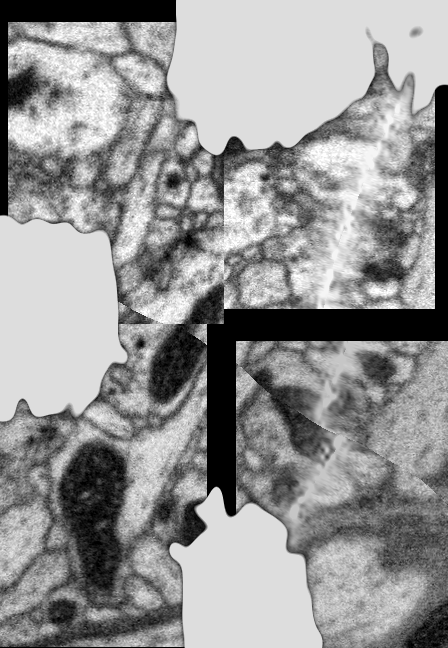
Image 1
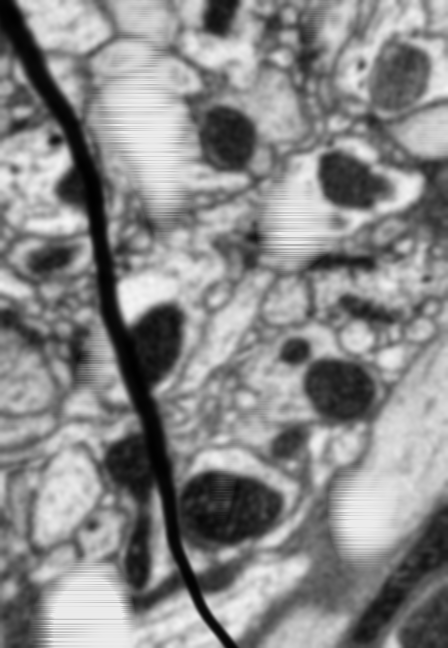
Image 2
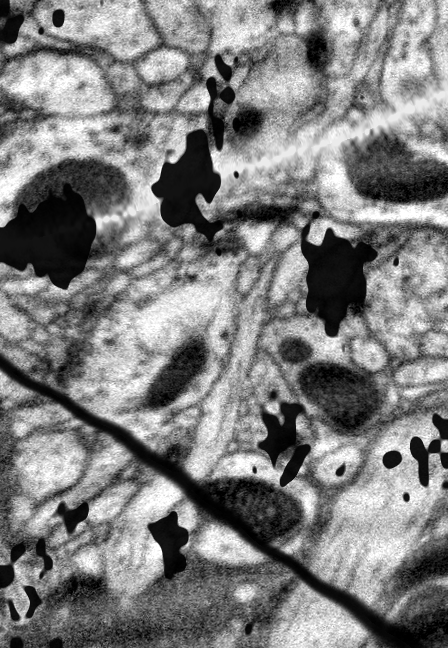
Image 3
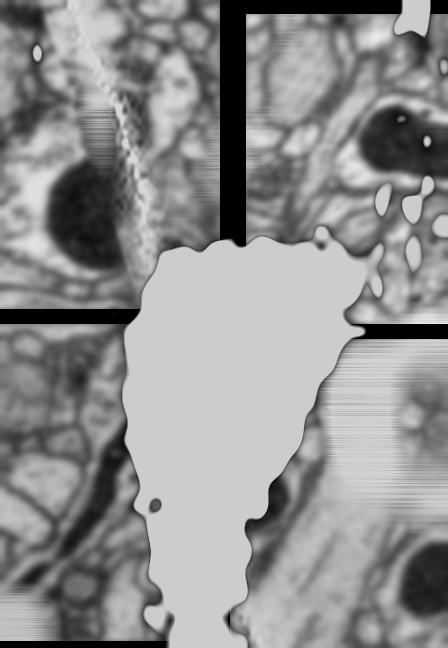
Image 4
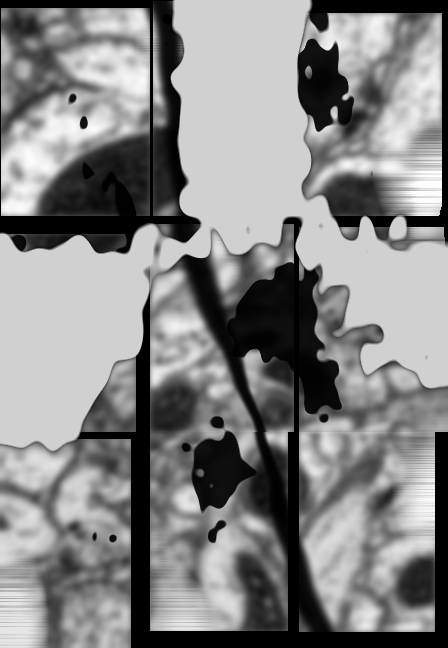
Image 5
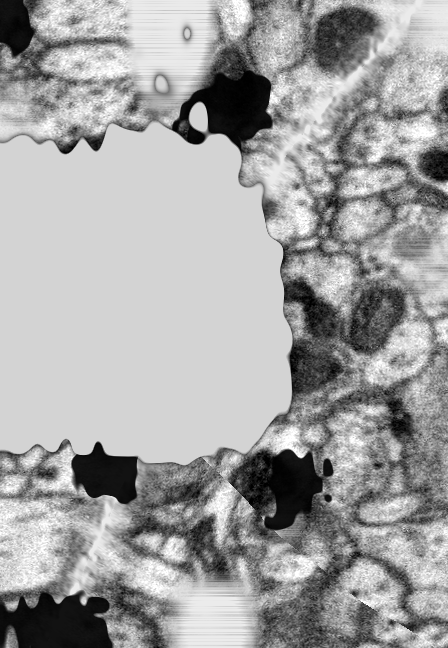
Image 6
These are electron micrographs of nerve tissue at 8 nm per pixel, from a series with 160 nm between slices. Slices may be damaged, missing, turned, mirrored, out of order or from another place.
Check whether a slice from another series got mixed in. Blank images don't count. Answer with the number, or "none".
none

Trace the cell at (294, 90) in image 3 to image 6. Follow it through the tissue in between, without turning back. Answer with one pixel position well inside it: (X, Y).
(277, 40)

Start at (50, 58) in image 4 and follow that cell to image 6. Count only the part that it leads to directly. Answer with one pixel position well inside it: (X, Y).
(85, 62)

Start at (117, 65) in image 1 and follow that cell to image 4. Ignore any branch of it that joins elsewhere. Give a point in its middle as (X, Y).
(160, 5)

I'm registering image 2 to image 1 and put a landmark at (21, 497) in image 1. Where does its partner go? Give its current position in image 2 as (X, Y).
(65, 466)

